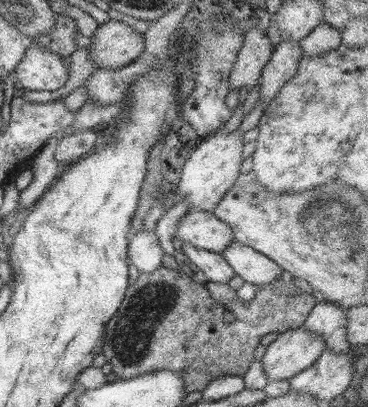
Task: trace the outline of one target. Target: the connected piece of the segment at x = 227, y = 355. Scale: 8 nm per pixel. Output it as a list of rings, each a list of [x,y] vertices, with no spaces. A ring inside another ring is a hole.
[[[162,264],[153,273],[143,273],[135,283],[127,288],[126,297],[115,316],[107,322],[103,338],[103,355],[105,355],[115,372],[121,379],[129,379],[144,373],[159,370],[170,370],[181,375],[188,382],[188,391],[203,391],[216,377],[223,375],[243,376],[254,360],[254,351],[261,339],[269,333],[279,334],[297,329],[304,325],[307,316],[316,304],[315,297],[309,293],[289,295],[277,293],[271,286],[258,288],[251,301],[237,298],[223,305],[215,303],[205,288],[205,284],[193,281],[182,270],[167,269]],[[227,311],[235,315],[231,324],[223,322]]]

